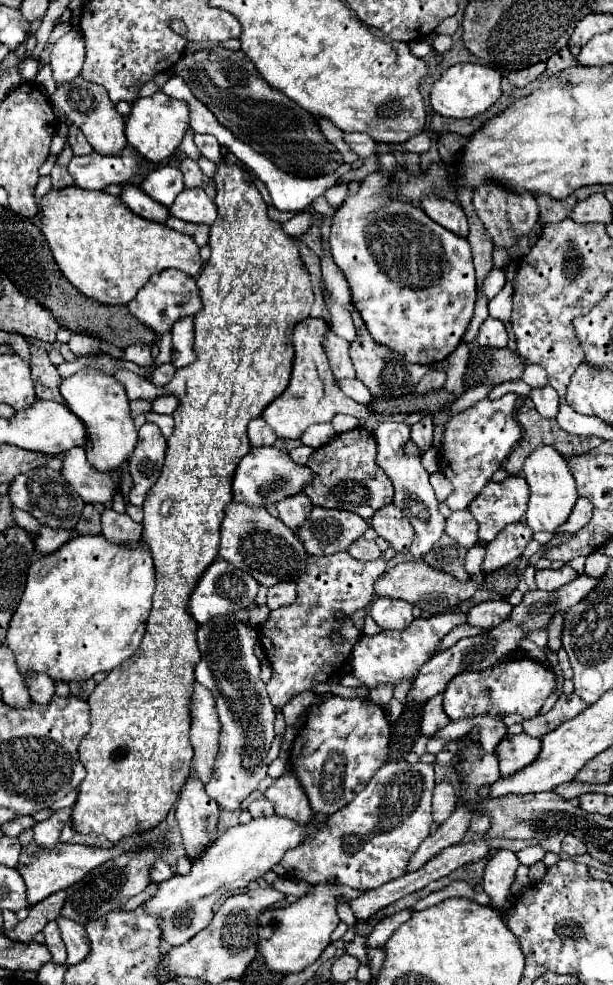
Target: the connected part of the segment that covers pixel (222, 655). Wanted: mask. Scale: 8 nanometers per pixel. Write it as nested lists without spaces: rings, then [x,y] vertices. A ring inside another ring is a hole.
[[[217,617],[199,627],[197,643],[201,661],[195,667],[195,679],[213,693],[221,721],[221,751],[205,791],[221,809],[233,811],[239,809],[243,799],[247,799],[257,789],[259,781],[267,777],[265,757],[275,737],[273,723],[277,711],[267,697],[265,683],[259,679],[261,661],[253,651],[257,643],[255,627],[245,625],[235,617]]]

